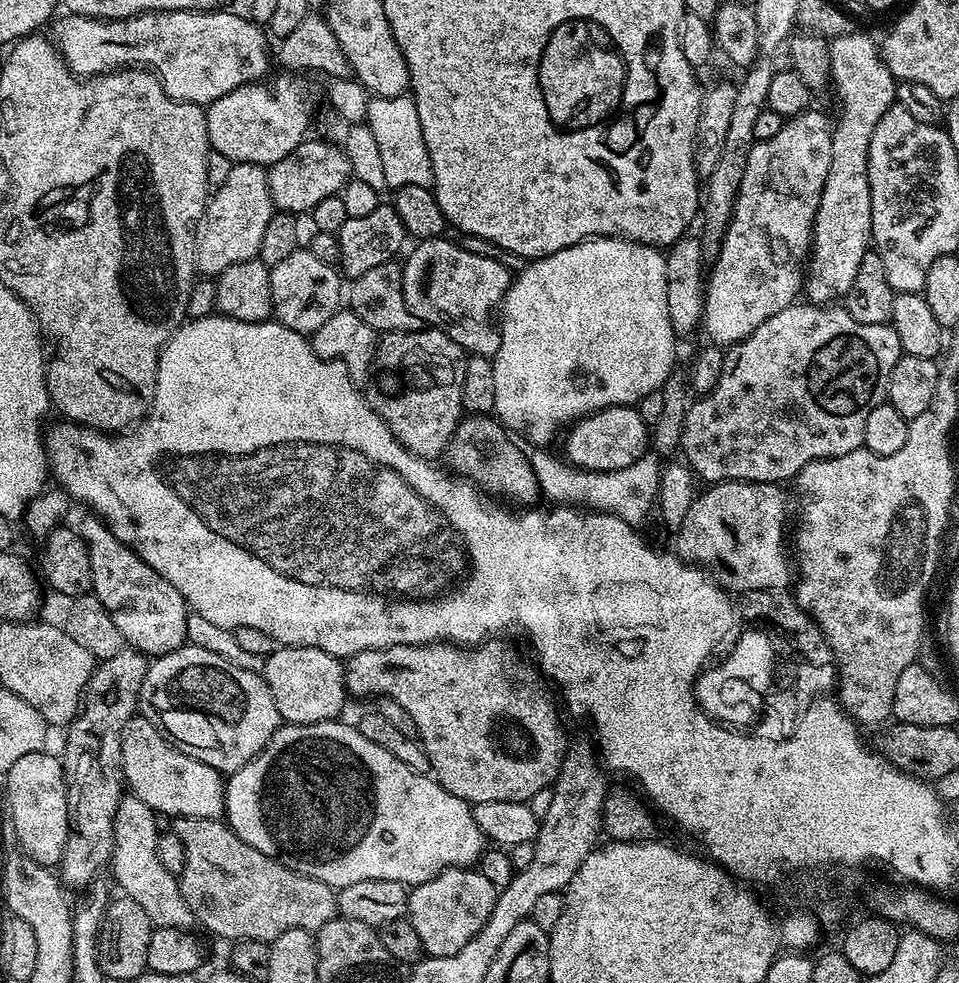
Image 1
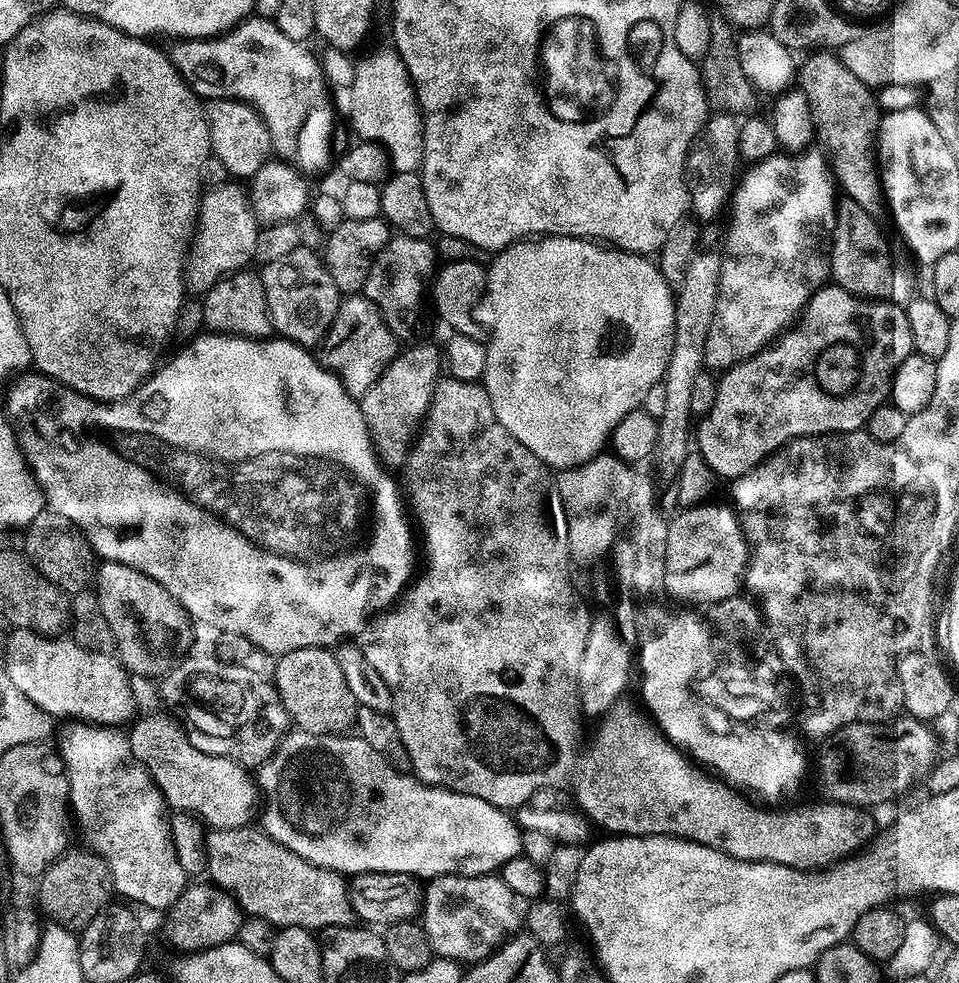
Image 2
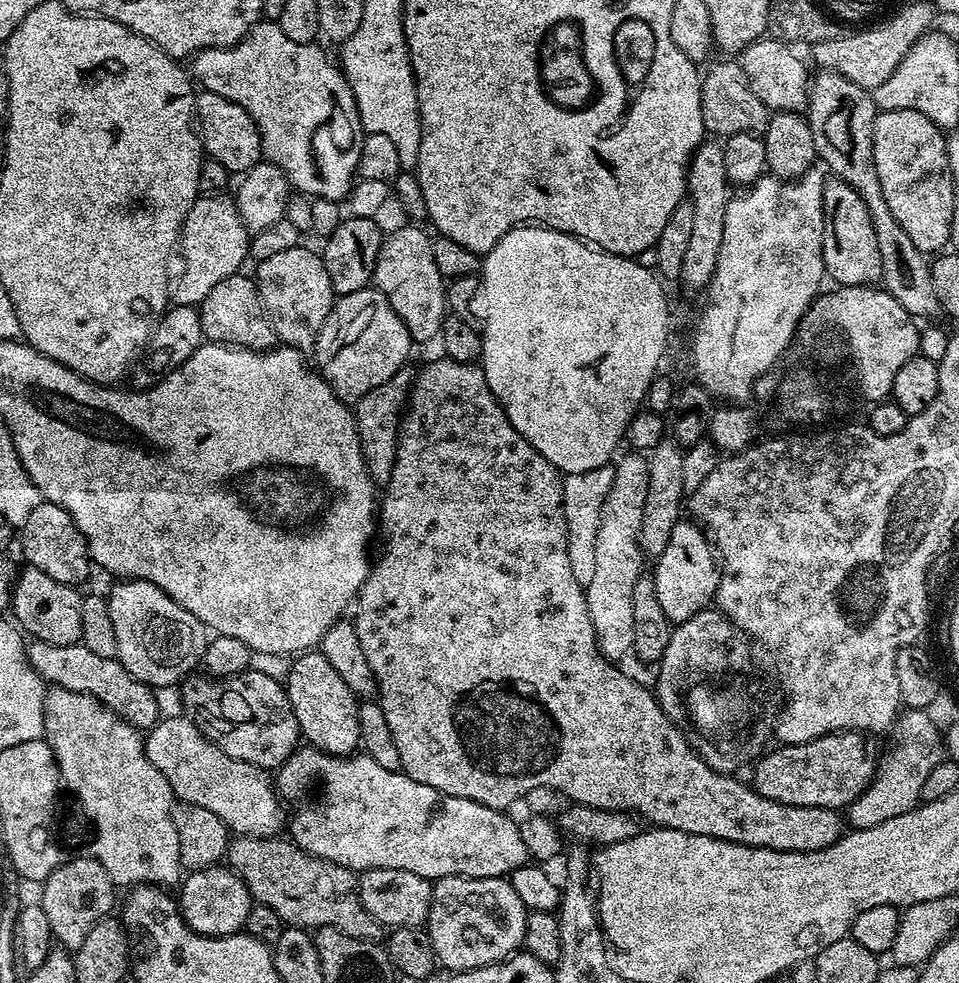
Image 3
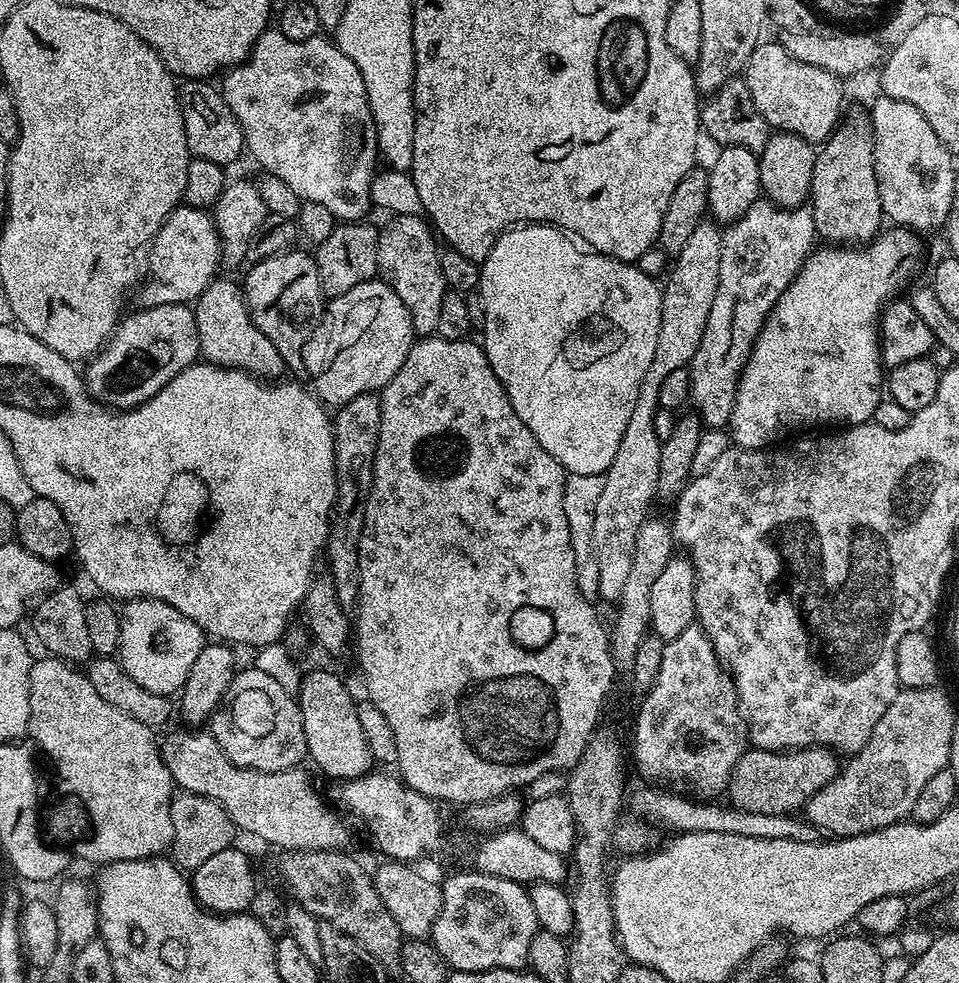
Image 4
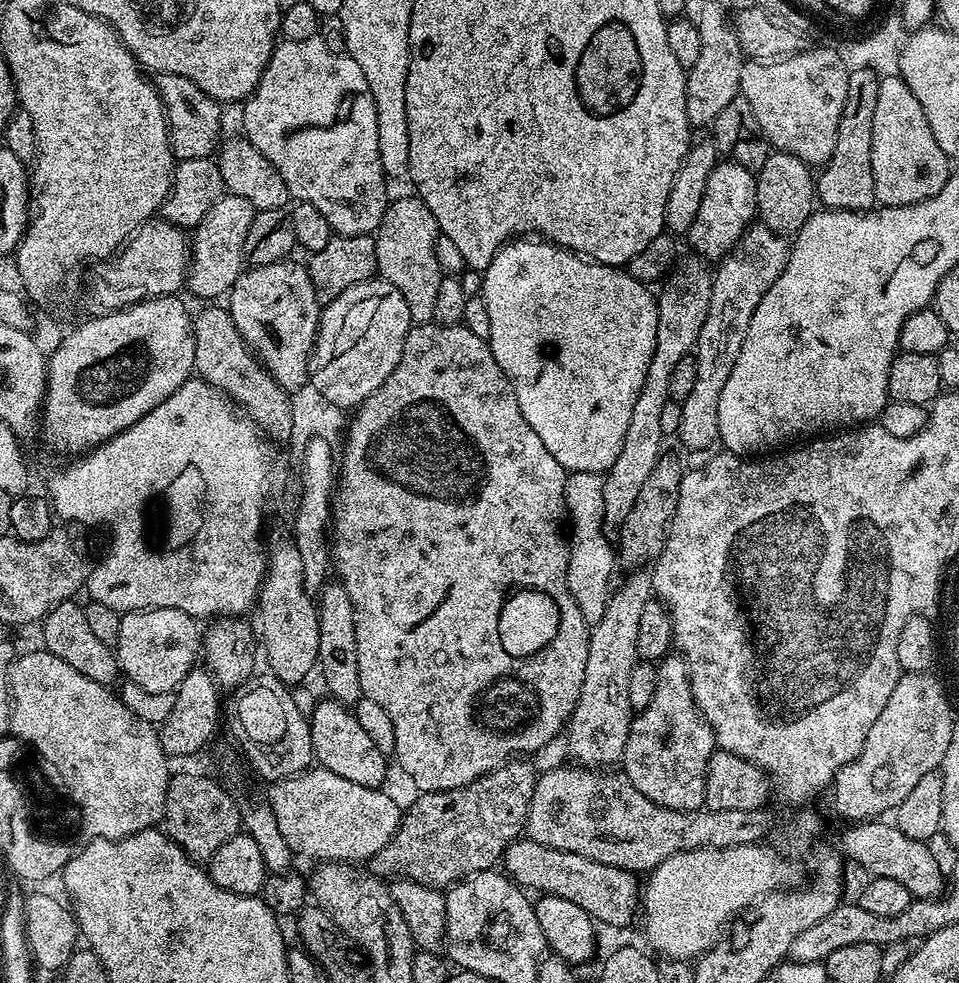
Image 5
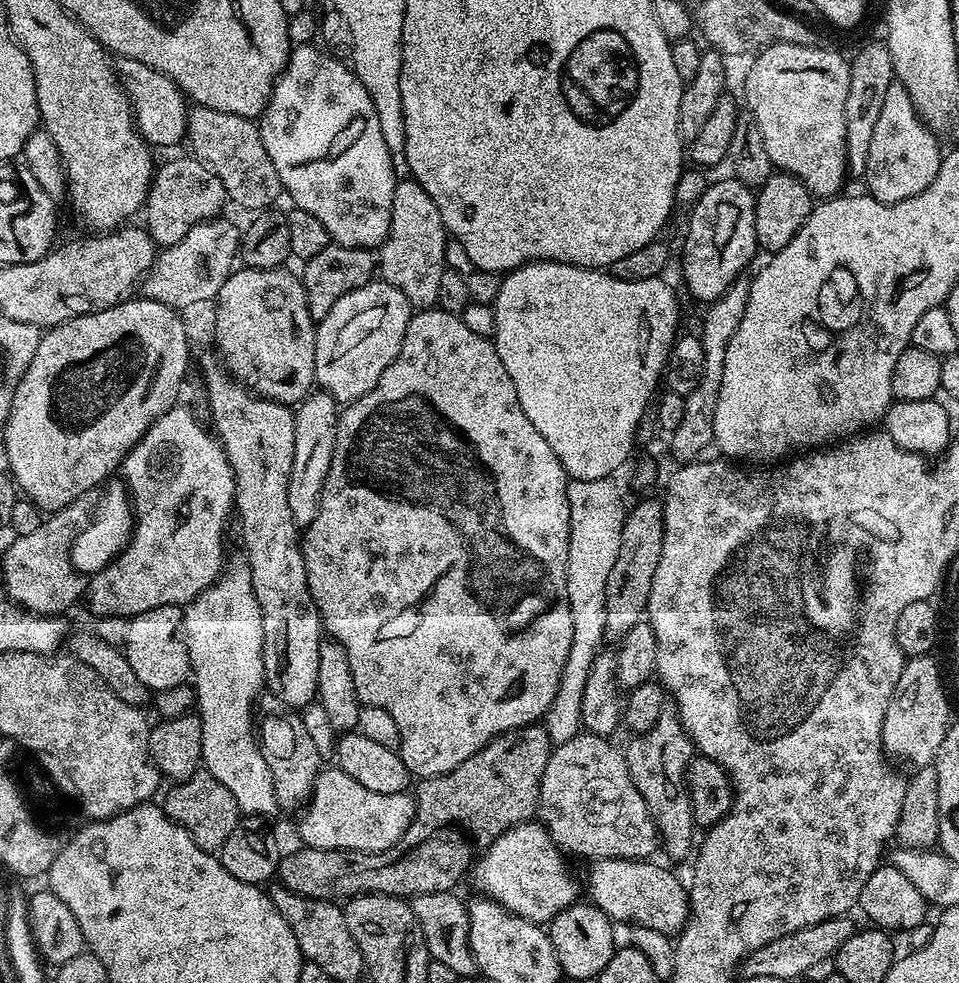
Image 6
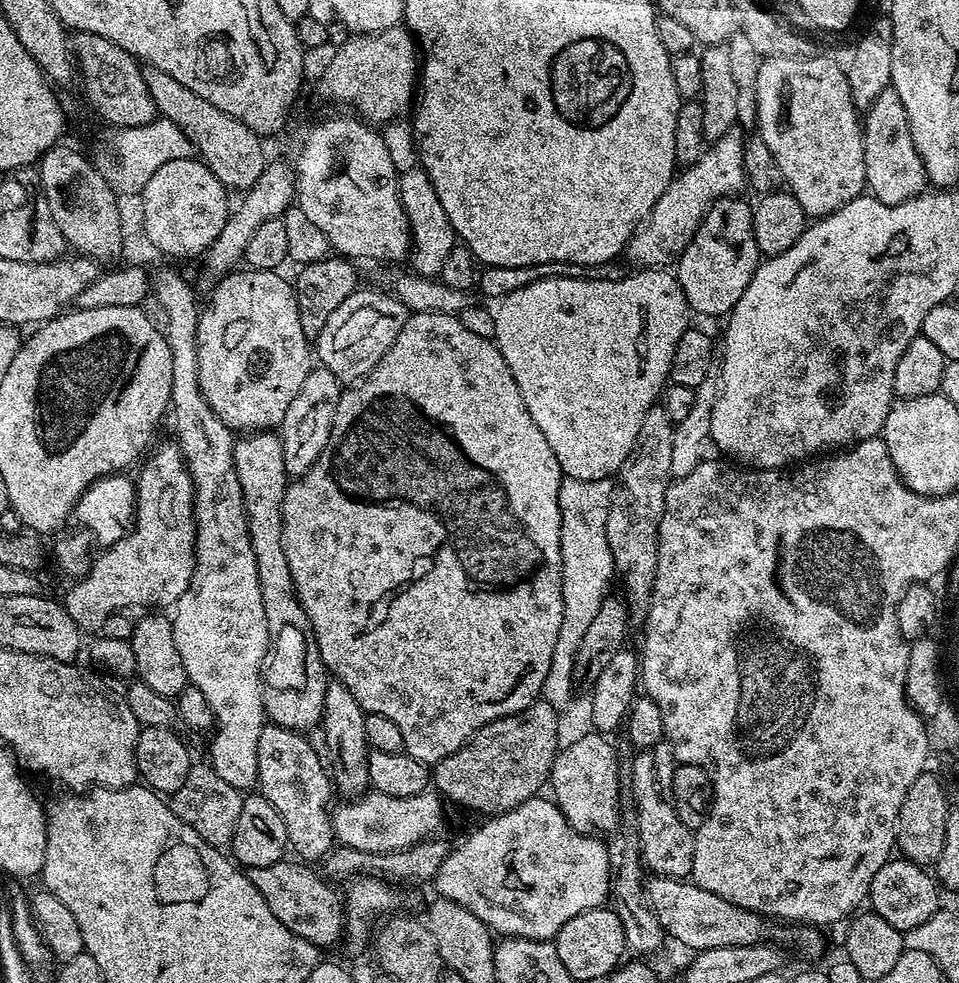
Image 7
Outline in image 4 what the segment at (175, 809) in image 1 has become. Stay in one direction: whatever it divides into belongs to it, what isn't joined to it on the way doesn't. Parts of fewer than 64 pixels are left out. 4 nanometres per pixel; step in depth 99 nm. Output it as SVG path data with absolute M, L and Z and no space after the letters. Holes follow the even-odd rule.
M184 731L188 732L172 732L159 741L164 765L177 789L218 801L241 833L249 832L276 848L284 848L285 853L334 852L349 847L345 817L320 797L303 767L287 768L284 772L239 768L226 758L211 731Z

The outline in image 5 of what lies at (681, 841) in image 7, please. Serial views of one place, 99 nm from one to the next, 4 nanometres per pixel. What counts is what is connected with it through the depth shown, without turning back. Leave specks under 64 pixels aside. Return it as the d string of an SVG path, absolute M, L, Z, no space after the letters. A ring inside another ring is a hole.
M665 656L659 661L656 673L658 687L650 706L633 715L622 772L650 802L670 810L693 812L705 807L706 770L712 755L718 751L716 735L694 702L688 663L683 656Z

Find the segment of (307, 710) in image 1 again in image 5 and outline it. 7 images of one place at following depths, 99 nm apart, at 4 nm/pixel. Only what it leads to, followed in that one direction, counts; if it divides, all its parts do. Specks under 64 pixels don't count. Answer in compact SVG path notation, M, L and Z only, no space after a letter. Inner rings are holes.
M320 698L310 717L310 738L312 739L312 754L319 767L334 770L334 774L338 774L338 778L358 782L358 786L379 788L385 783L383 780L388 776L389 757L384 756L382 750L378 750L378 746L374 746L374 742L370 742L370 738L366 738L355 711L349 705L340 704L331 698Z

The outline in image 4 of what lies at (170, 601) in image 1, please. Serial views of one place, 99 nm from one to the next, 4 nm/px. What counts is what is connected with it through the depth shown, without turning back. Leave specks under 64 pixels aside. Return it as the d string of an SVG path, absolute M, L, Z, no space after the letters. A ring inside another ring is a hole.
M130 600L119 609L119 614L122 638L118 659L126 674L130 674L138 686L150 690L150 694L175 697L184 687L186 678L190 678L194 661L204 649L205 632L195 620L186 618L186 614L161 600Z

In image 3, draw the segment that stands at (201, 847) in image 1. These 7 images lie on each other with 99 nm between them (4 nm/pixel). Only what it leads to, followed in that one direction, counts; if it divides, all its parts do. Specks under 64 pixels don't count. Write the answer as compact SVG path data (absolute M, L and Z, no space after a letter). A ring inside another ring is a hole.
M236 836L228 845L227 867L248 887L253 901L270 906L285 925L293 928L337 928L342 934L350 934L350 938L379 941L382 925L362 906L356 889L357 873L341 864L303 852L291 839L280 839Z

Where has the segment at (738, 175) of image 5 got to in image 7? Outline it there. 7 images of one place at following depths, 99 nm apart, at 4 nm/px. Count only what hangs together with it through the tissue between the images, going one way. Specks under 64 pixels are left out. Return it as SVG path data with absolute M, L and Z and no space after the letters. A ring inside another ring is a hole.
M725 198L714 202L710 210L704 215L704 221L698 226L690 246L680 255L674 268L676 281L682 286L682 290L688 299L689 309L693 313L701 312L704 316L727 317L728 313L742 298L746 286L750 286L750 278L754 278L756 268L760 265L761 254L754 238L754 226L752 225L751 203L740 200L744 198Z

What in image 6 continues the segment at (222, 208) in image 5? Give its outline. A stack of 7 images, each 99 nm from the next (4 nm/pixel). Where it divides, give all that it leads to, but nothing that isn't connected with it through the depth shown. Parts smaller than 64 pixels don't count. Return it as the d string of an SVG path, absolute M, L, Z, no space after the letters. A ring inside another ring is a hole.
M225 218L207 220L182 242L174 242L169 248L160 248L152 268L138 285L138 292L143 299L157 300L177 310L192 308L195 304L215 301L222 290L226 278L237 267L240 250L241 229L235 228Z

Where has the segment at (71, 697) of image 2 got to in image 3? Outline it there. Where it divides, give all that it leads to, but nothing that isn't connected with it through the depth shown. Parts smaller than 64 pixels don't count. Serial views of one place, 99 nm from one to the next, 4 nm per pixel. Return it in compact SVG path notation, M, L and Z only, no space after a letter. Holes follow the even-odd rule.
M32 640L27 645L28 664L40 679L49 685L74 690L78 694L92 696L99 704L104 704L114 714L118 714L137 730L153 728L160 719L160 704L156 701L157 693L138 678L127 672L117 659L98 658L98 654L86 650L84 644L54 646L41 640Z

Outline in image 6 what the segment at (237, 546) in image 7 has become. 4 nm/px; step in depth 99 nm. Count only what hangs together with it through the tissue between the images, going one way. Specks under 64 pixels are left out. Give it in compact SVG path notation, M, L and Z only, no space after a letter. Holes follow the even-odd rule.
M243 555L229 559L220 576L206 589L202 589L191 602L182 608L182 635L188 651L190 680L196 689L195 711L202 726L202 768L210 773L238 802L244 816L269 818L278 812L274 782L270 778L270 766L262 758L258 728L252 724L252 703L256 700L264 682L264 635L262 634L262 610L254 594L250 578L250 566Z

